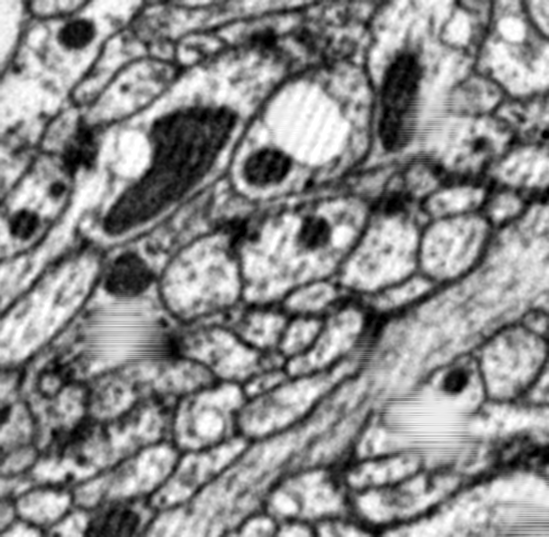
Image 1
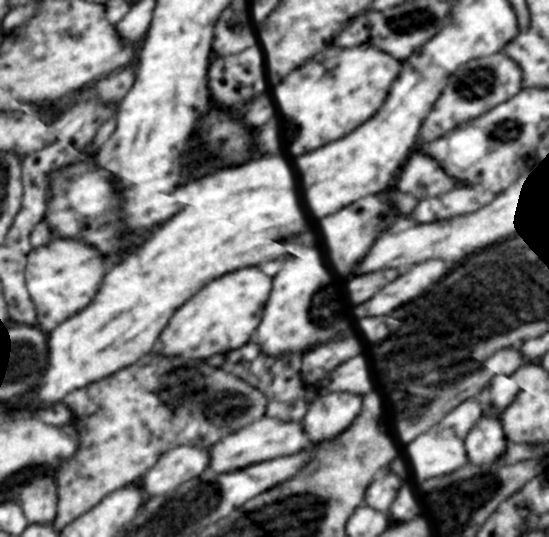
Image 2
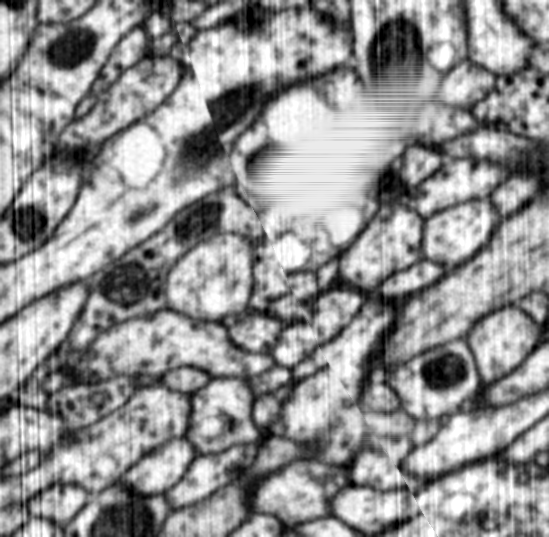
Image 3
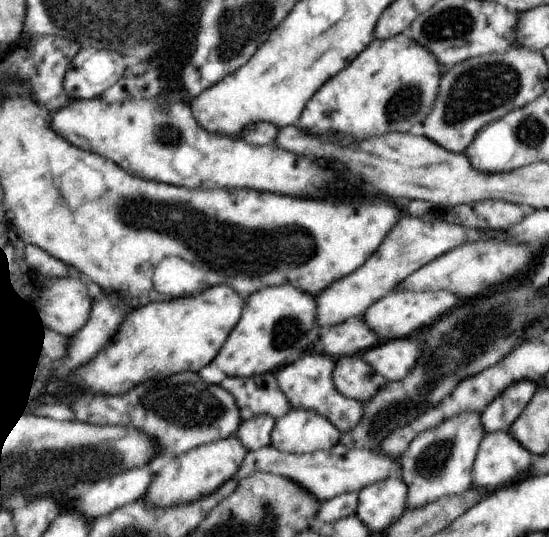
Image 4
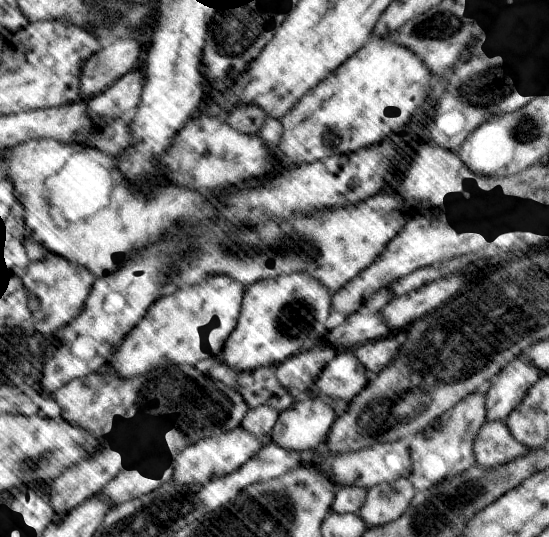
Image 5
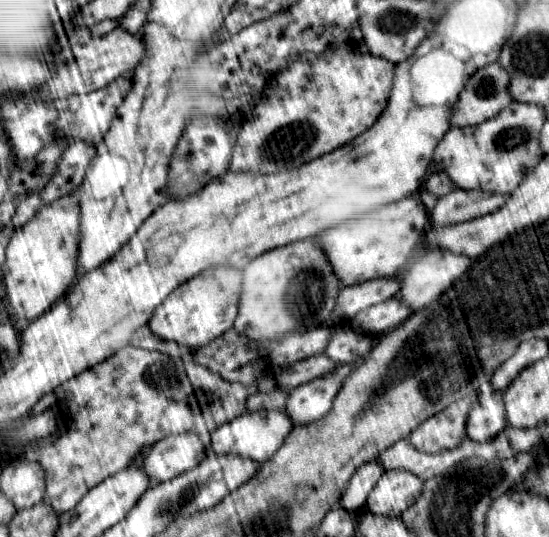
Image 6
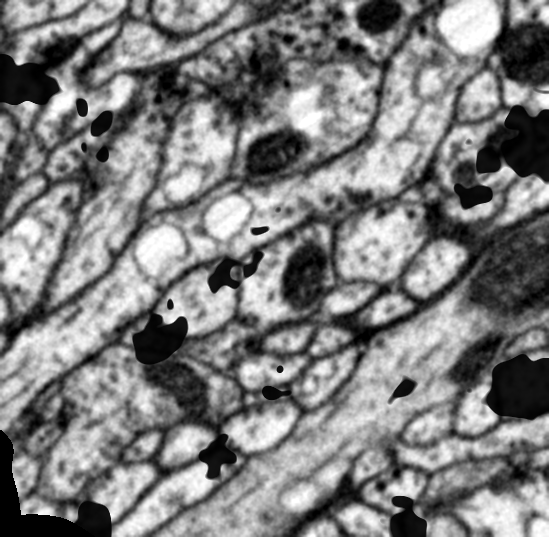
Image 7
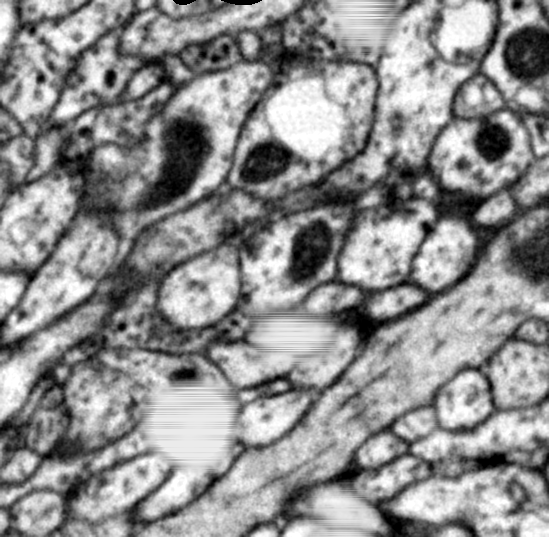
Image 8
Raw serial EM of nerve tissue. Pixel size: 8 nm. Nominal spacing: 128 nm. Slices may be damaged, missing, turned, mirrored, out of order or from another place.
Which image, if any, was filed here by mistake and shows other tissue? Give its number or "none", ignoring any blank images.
none

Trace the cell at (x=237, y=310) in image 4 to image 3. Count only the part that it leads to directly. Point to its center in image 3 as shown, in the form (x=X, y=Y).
(x=214, y=281)

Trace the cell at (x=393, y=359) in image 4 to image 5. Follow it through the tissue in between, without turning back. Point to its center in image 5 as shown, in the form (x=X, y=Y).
(x=375, y=356)

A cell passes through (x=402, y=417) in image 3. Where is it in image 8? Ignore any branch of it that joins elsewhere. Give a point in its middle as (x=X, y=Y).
(x=378, y=452)

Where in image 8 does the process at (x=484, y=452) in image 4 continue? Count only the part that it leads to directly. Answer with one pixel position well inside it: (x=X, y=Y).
(x=465, y=404)

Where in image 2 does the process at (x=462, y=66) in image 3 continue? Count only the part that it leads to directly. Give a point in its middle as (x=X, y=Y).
(x=477, y=85)

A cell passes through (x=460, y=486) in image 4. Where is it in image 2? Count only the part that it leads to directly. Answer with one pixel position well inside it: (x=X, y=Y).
(x=439, y=451)

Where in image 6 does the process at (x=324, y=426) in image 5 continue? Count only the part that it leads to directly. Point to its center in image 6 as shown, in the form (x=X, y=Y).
(x=312, y=401)

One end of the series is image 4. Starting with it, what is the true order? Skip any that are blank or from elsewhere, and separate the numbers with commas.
4, 5, 2, 6, 7, 8, 1, 3

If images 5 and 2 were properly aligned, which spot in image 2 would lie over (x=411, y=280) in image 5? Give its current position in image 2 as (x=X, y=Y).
(x=385, y=280)

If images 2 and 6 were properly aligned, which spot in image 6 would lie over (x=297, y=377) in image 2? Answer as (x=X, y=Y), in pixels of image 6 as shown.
(x=272, y=377)

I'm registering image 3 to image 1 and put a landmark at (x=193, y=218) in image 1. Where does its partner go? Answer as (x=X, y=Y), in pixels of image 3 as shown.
(x=198, y=226)

